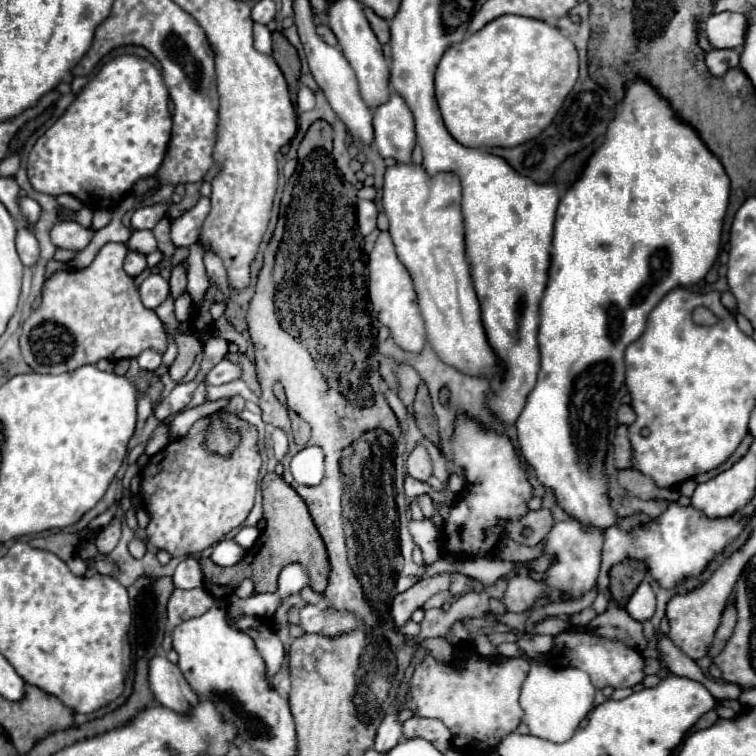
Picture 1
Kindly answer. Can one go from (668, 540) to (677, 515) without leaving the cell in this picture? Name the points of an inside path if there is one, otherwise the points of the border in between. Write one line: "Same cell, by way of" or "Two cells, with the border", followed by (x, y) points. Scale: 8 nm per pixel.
Same cell, by way of (672, 540)

